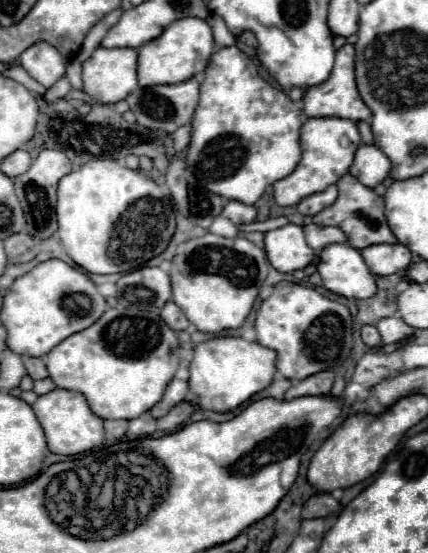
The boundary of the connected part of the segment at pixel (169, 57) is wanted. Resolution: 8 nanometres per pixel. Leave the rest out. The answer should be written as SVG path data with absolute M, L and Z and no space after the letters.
M185 17L171 23L157 39L139 47L139 85L171 85L191 79L195 73L203 73L209 65L209 57L215 51L211 27L197 17Z

